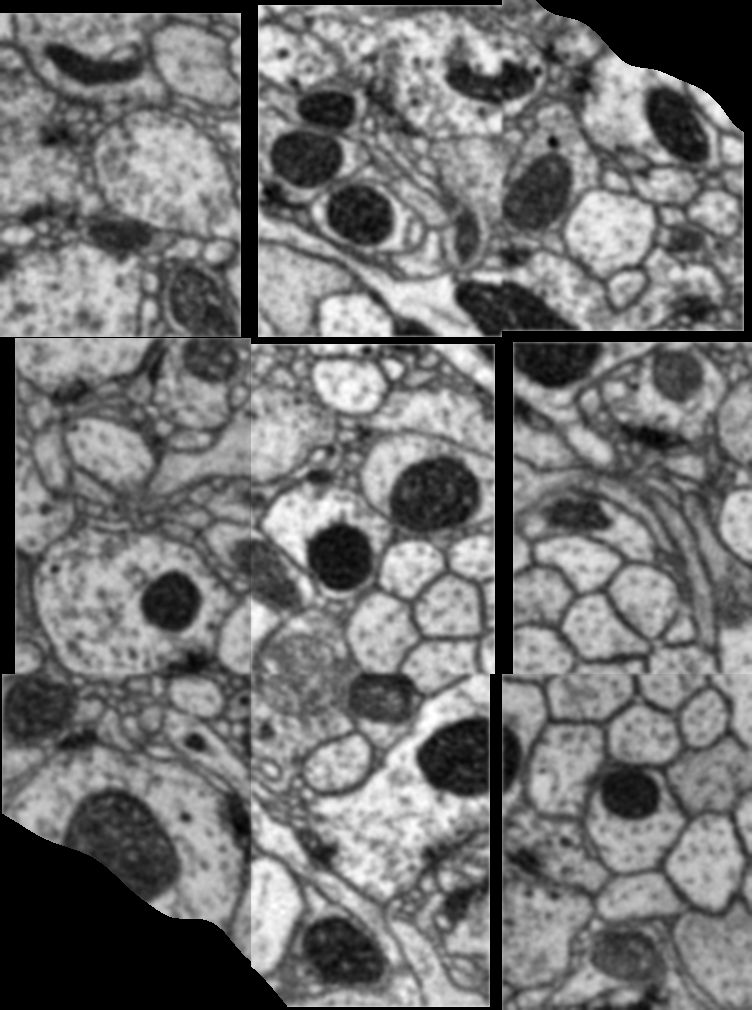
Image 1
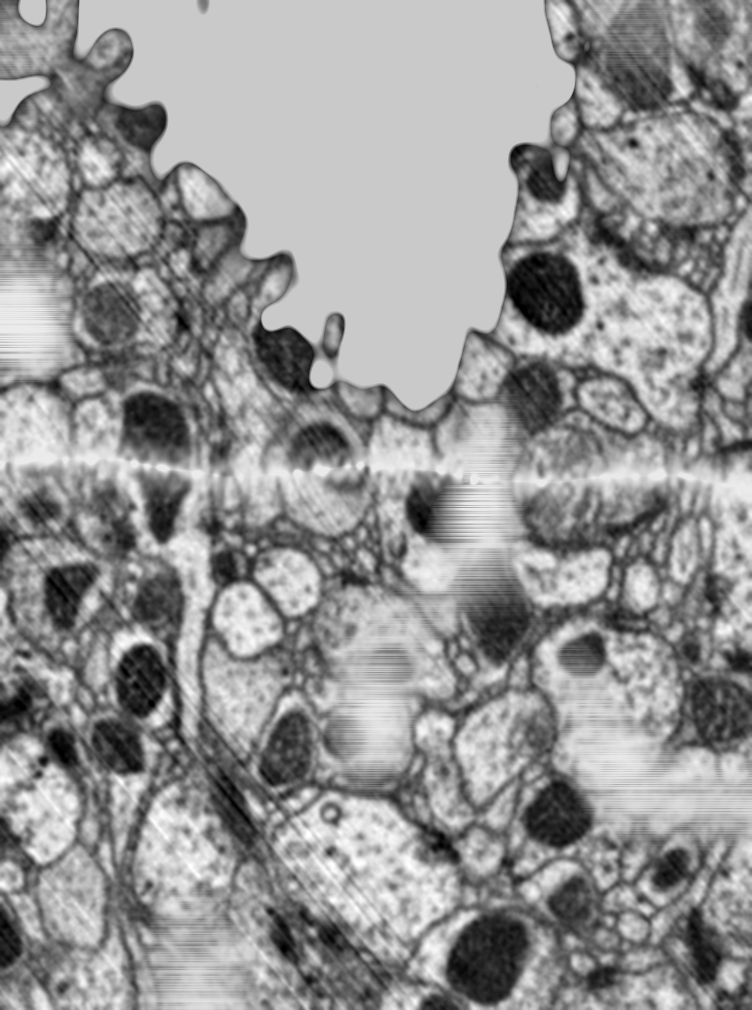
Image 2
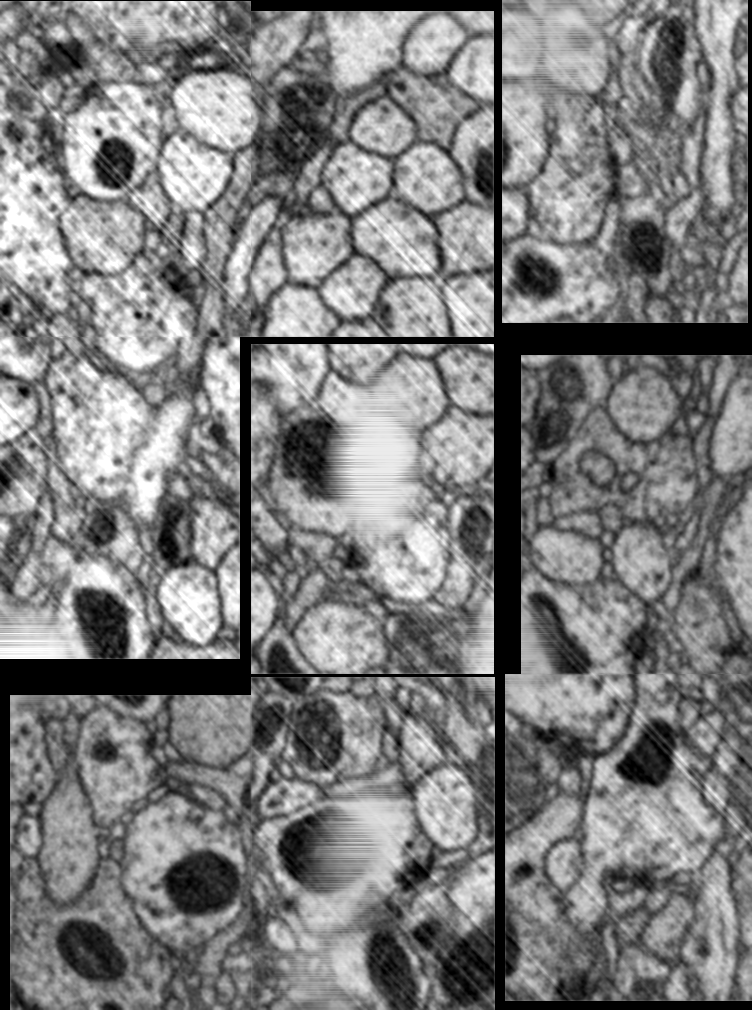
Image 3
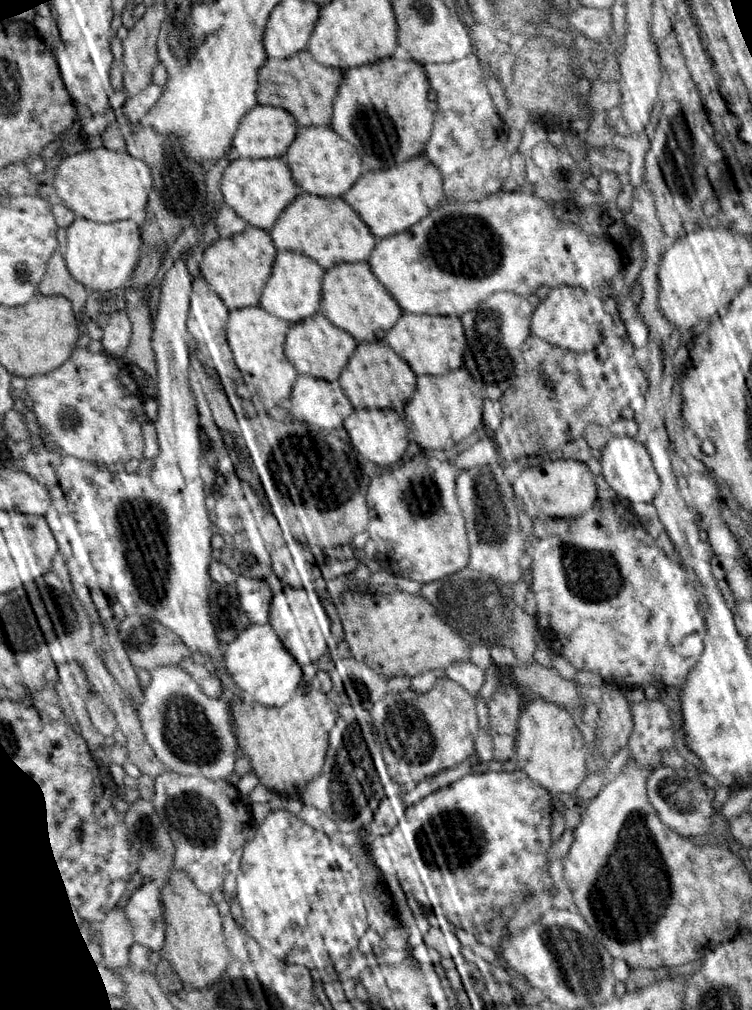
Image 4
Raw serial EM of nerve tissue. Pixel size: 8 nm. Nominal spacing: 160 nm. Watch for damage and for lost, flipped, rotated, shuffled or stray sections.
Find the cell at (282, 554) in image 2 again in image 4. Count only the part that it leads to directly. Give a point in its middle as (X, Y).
(299, 619)

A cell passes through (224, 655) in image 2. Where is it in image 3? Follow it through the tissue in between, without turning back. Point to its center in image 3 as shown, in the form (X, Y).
(215, 723)

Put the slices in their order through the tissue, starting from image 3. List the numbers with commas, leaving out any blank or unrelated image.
3, 4, 1, 2

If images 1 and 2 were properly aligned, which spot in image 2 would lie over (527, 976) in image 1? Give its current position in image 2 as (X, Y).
(706, 144)

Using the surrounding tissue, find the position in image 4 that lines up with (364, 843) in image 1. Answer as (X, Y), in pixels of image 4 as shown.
(602, 249)

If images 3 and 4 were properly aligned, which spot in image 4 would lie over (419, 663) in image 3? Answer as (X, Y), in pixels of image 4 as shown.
(475, 630)

